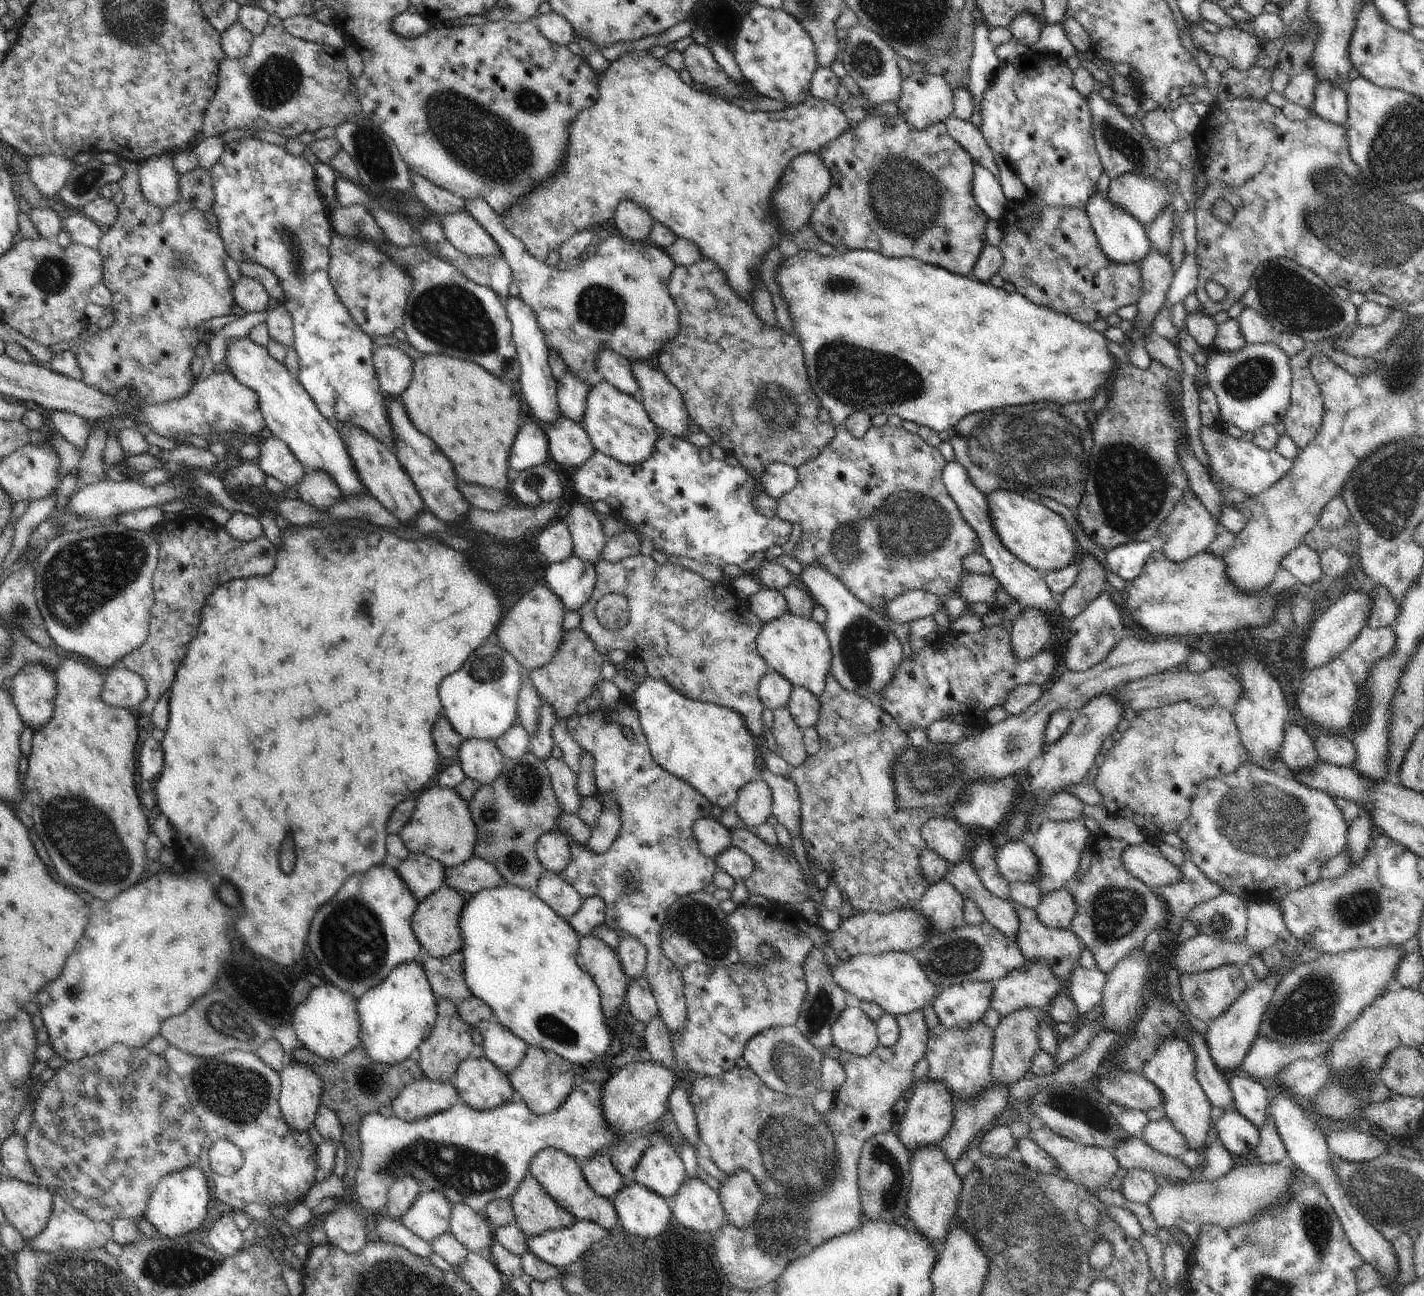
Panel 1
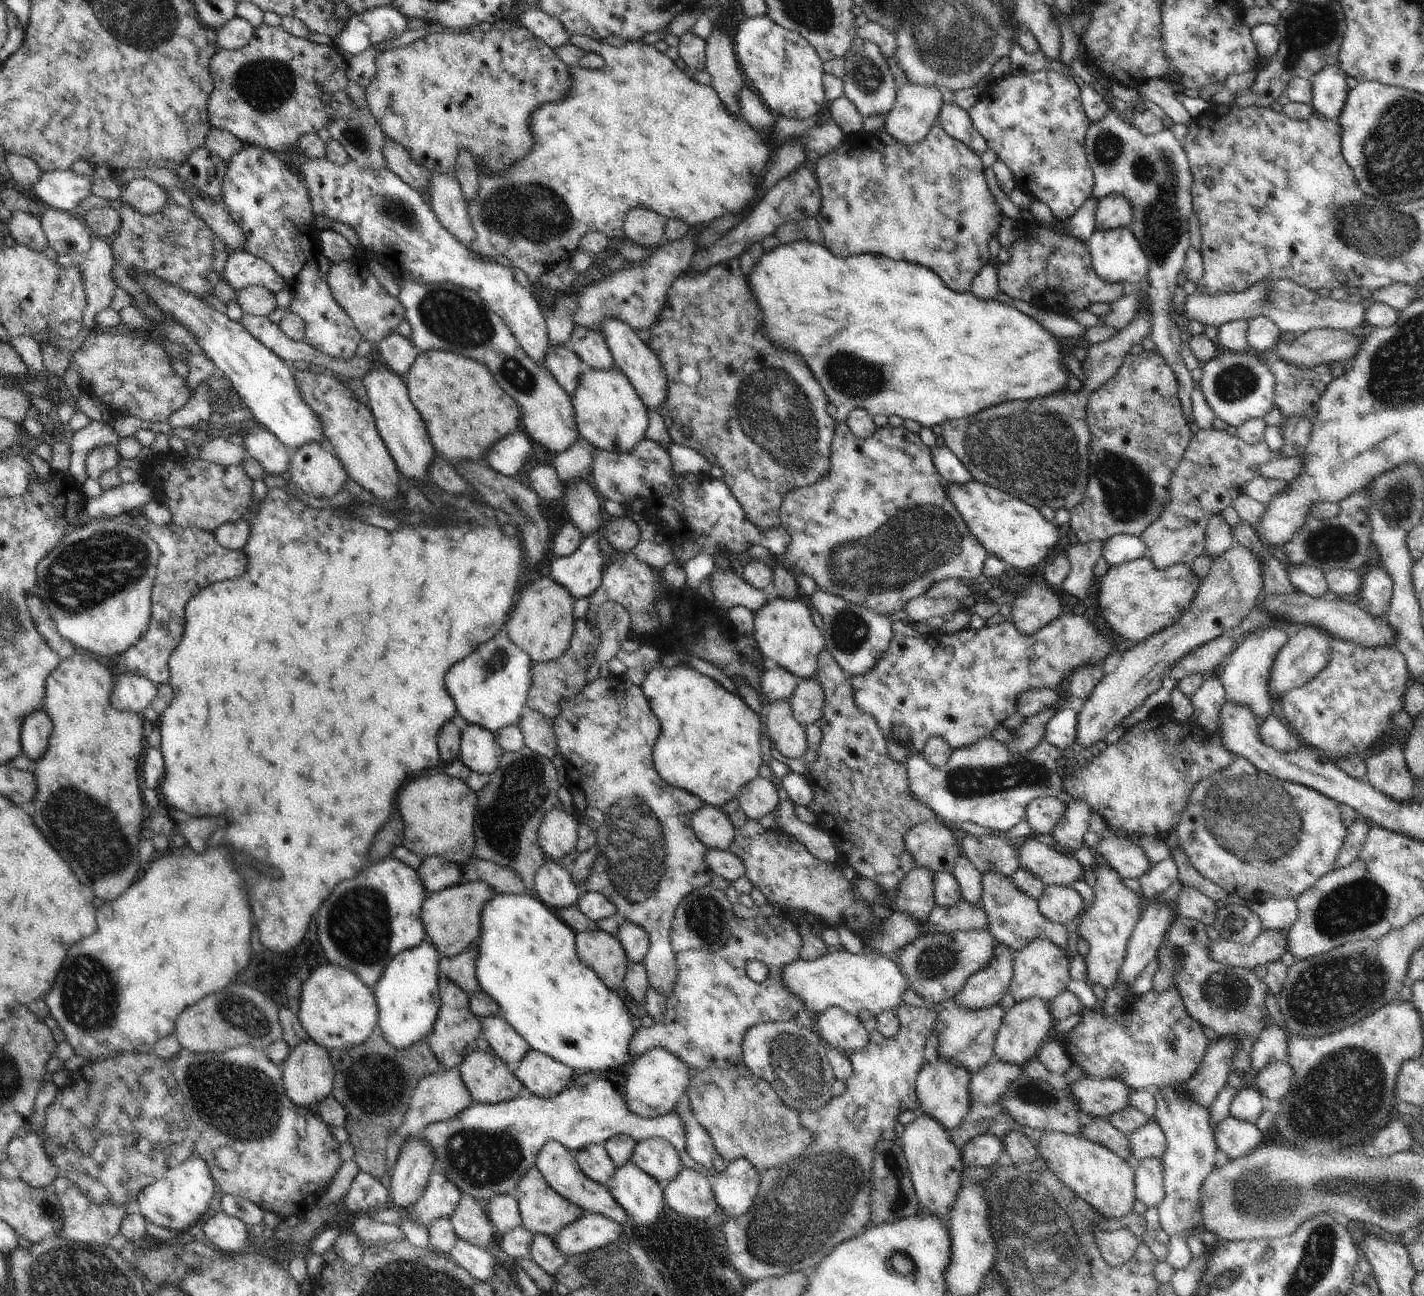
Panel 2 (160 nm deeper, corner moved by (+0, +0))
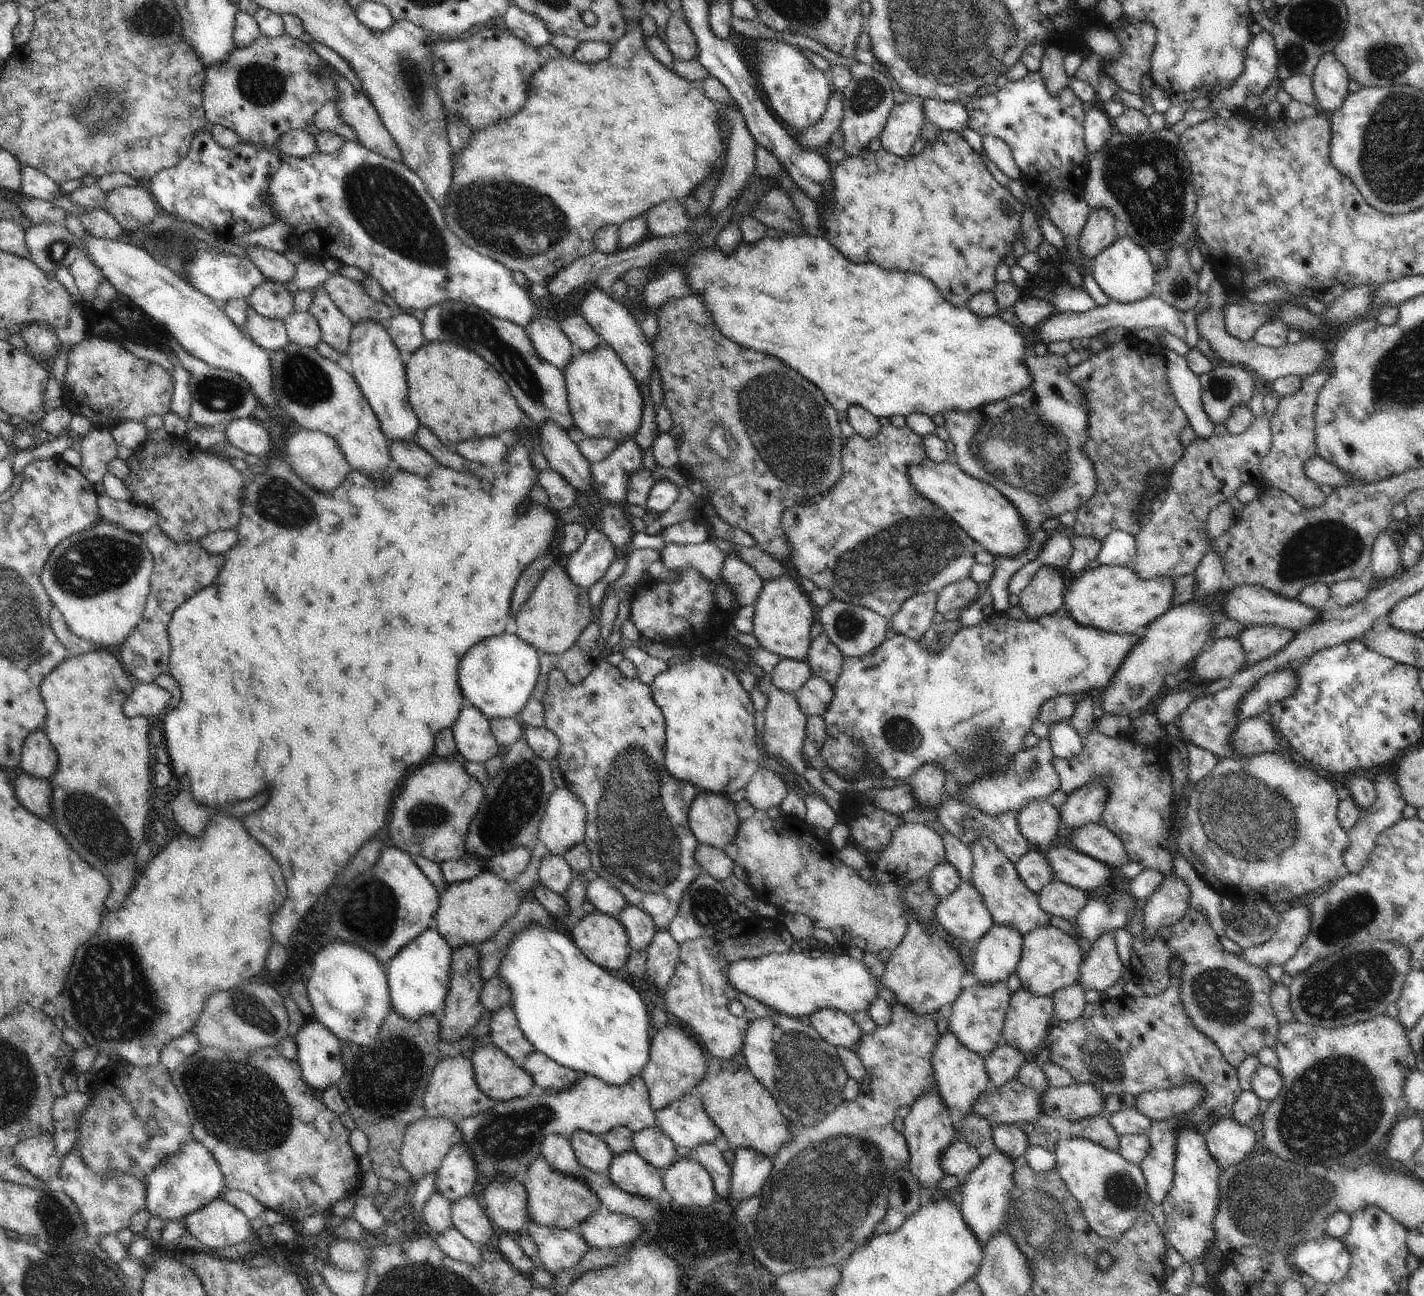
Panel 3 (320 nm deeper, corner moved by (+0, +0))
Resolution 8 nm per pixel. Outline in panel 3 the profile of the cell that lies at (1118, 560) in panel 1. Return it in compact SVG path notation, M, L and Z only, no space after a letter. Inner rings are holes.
M1121 530L1111 531L1103 540L1097 556L1098 562L1113 567L1126 567L1137 555L1135 537Z

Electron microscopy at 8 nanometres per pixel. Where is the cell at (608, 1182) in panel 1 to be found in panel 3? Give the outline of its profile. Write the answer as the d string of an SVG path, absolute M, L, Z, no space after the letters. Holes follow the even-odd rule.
M576 1131L570 1138L578 1162L588 1170L606 1175L615 1154L606 1141L586 1131Z

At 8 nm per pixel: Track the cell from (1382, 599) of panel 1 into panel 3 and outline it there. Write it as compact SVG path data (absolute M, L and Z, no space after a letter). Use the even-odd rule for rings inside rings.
M1387 530L1382 531L1373 544L1369 574L1373 574L1376 580L1386 582L1384 579L1394 576L1400 564L1401 551L1396 547L1394 538Z

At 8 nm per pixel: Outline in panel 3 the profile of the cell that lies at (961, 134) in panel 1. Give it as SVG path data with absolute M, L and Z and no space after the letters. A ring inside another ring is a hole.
M924 99L923 111L926 123L933 124L942 131L960 133L967 127L968 111L963 102Z

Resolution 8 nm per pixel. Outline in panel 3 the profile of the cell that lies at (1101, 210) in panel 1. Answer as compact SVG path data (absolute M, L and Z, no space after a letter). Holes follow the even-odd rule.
M1128 235L1116 240L1114 244L1098 254L1093 270L1093 278L1112 301L1133 303L1157 292L1155 284L1157 270L1150 255Z

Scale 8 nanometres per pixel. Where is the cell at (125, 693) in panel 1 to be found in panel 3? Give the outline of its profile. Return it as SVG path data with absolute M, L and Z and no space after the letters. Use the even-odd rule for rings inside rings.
M135 682L134 692L131 692L128 702L124 704L126 716L158 716L162 710L166 710L170 702L170 692L154 683Z

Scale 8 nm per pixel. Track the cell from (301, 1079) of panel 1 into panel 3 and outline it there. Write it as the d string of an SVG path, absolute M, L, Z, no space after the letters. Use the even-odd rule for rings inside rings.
M310 1018L300 1027L294 1039L298 1051L297 1061L308 1087L322 1093L342 1078L344 1064L340 1039L325 1024Z

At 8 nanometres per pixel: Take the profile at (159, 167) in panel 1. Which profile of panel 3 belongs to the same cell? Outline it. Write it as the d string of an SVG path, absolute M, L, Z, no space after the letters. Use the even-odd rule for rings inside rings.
M131 183L108 191L100 209L109 212L126 232L134 232L156 218L159 206L145 185Z

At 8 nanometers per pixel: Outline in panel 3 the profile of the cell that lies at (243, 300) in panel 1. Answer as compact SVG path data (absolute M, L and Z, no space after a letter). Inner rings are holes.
M266 279L254 292L246 299L260 316L267 319L284 321L294 311L294 296L282 284Z

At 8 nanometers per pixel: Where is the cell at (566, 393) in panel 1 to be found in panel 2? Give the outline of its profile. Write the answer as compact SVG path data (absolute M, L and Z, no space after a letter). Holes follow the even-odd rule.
M548 343L545 362L557 383L570 395L573 395L579 374L585 369L580 357L565 344L554 345Z

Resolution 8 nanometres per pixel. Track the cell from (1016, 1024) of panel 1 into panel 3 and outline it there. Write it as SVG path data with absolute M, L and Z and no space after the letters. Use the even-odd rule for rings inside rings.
M1021 986L1012 993L999 1044L1014 1045L1030 1056L1054 1021L1052 996L1034 996Z

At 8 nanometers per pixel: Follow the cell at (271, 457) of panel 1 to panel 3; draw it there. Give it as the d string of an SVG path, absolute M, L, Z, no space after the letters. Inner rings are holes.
M249 417L231 420L222 429L228 444L242 449L246 454L260 454L260 456L274 454L271 450L269 432Z

